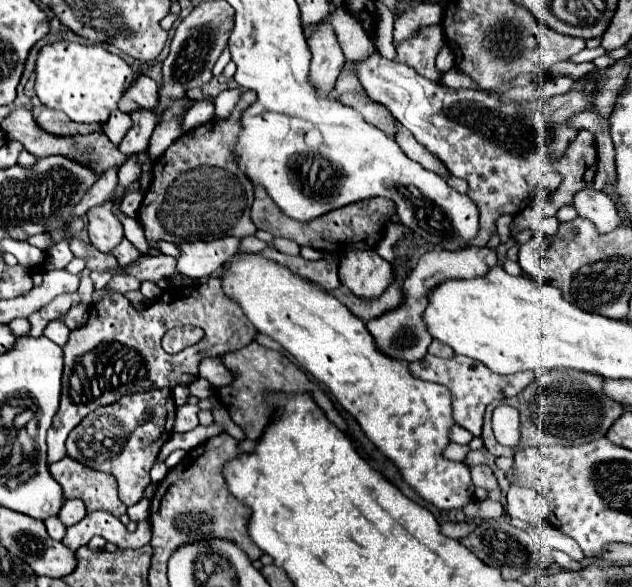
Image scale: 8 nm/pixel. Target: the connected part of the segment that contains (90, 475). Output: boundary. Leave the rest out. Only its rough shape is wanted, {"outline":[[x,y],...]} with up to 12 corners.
{"outline":[[63,457],[49,465],[65,497],[87,511],[127,513],[109,473]]}

